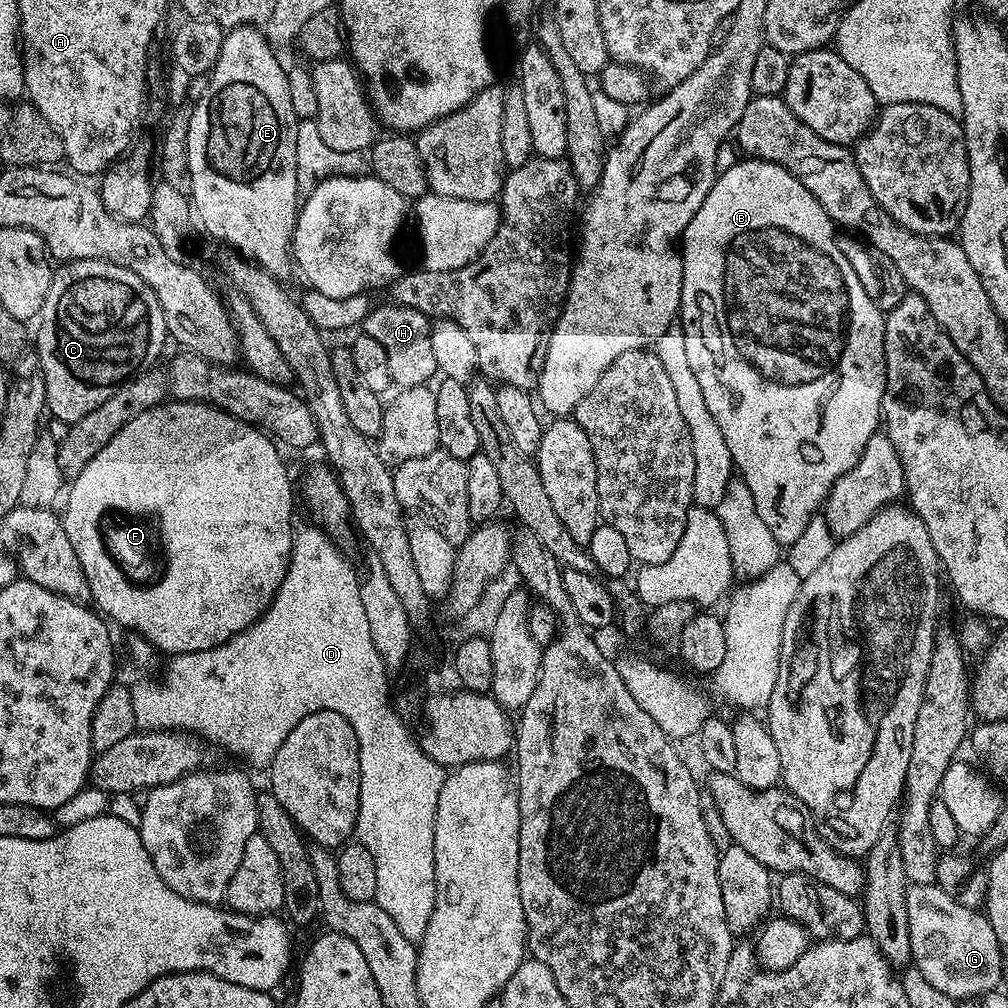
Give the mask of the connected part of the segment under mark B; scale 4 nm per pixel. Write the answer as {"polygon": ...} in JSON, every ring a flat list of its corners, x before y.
{"polygon":[[744,158,741,161,741,164,732,164,725,172,723,169,717,175,716,181,712,184,710,194,706,194,706,202,702,202,702,206,698,206,698,214,694,214,694,218,690,218,690,226,686,226,684,231,682,237,682,245,684,244,684,248,682,247,684,277,682,278,682,298,680,299,678,323,683,326,686,334,686,354,690,361,690,367,694,369,694,378,698,378,698,386,706,398,706,407,710,409,710,414,714,414,714,422,718,422,723,436,726,437,726,446,730,449,730,458,735,471,738,473,739,479,746,482,750,494,754,494,754,506,758,510,758,515,762,518,762,522,766,522,770,534,774,534,774,542,778,542,781,546,787,546,798,542,802,530,806,530,806,526,812,521,813,516,821,511,822,505,827,501,830,490,834,486,834,482,838,482,838,478,842,478,842,474,846,474,846,470,850,470,858,462,858,458,862,458,862,450,866,450,866,442,870,442,870,438,877,435,878,429,881,427,882,413,880,407,882,406,884,391,886,390,886,362,884,361,885,313,881,312,873,293,871,291,868,293,864,289,864,284,860,281,860,276,856,273,855,266,848,261,847,254,840,249,840,244,836,241,837,225,833,224,832,219,826,214,826,210,822,210,818,198,814,198,814,194,810,194,810,190,806,190,806,186,802,186,802,182,798,182,798,178,794,178,794,174,790,174,785,168,778,166,774,162,753,160,751,158]]}

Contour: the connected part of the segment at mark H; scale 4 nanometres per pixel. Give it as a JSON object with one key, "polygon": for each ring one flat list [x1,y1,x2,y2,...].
{"polygon":[[395,302,387,303,377,303,368,311,368,317,362,325,363,335,374,338,385,348,390,378,397,389,428,384,431,376,437,375,434,350,430,347,432,324,429,317,423,316,410,306,402,306]]}

